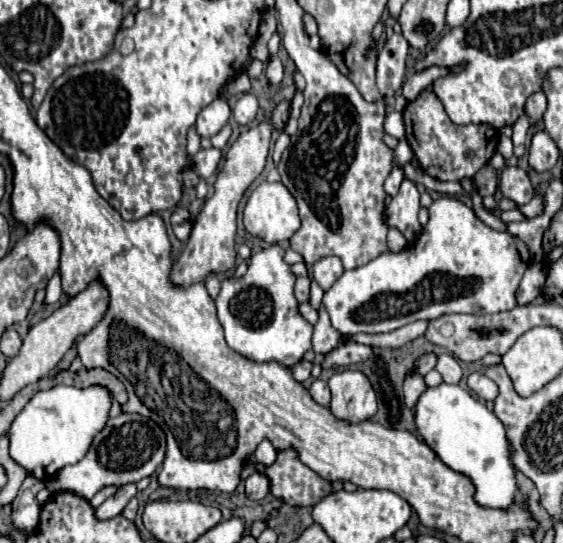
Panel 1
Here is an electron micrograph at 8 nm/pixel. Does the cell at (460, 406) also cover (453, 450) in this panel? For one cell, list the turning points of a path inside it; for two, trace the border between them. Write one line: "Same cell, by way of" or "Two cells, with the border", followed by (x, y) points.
Same cell, by way of (454, 428)

